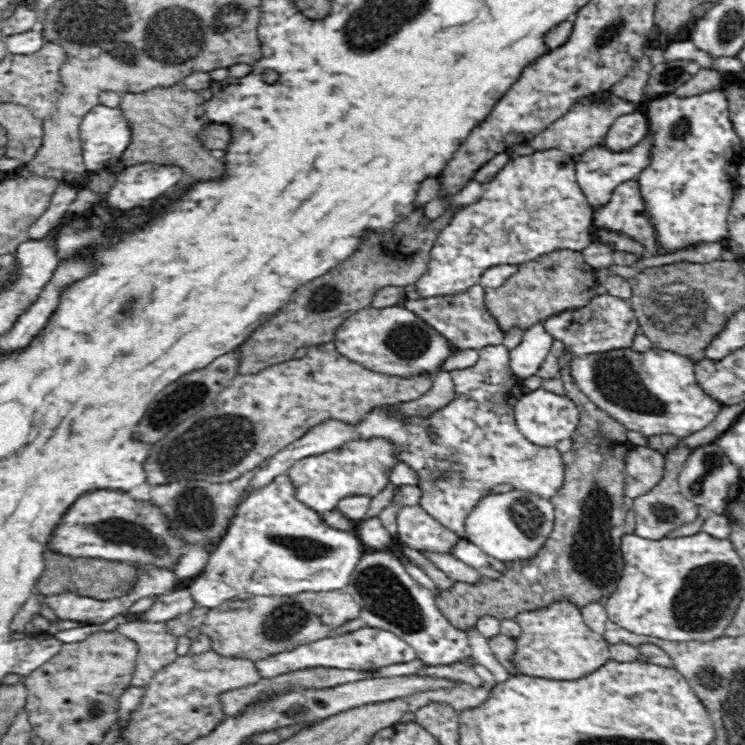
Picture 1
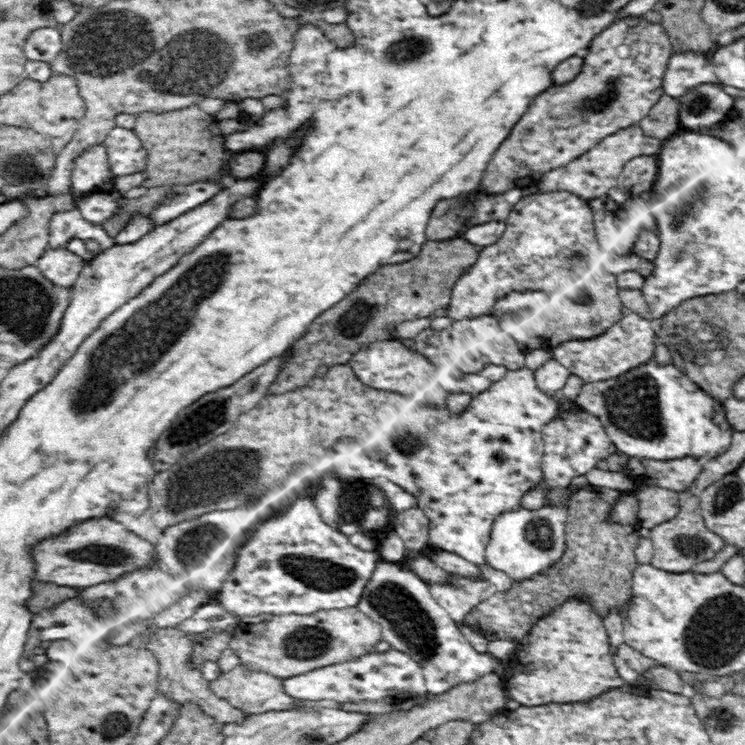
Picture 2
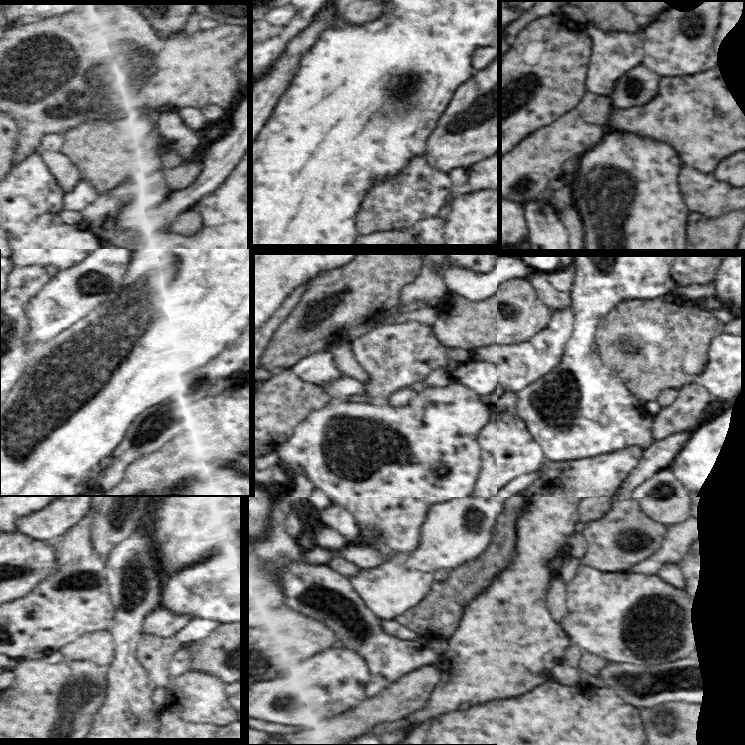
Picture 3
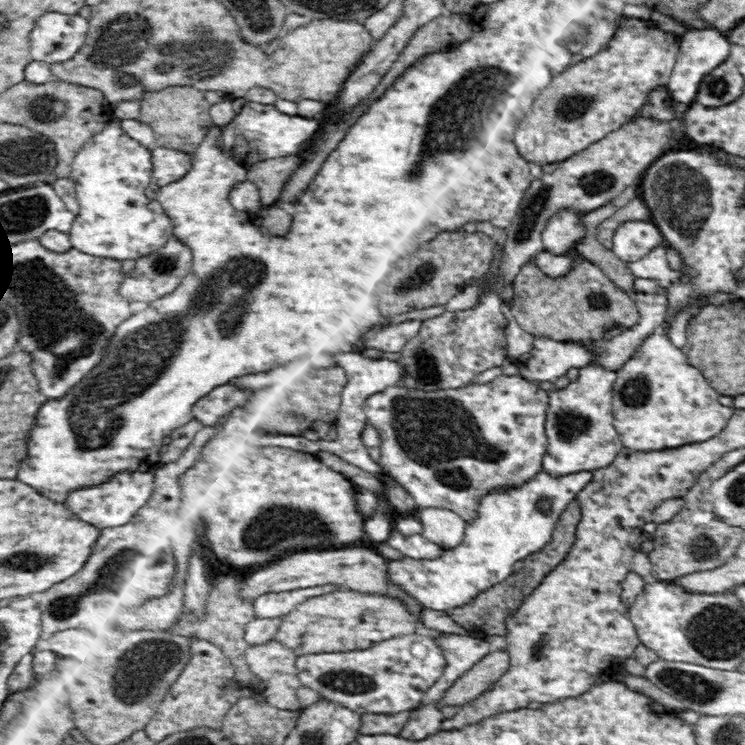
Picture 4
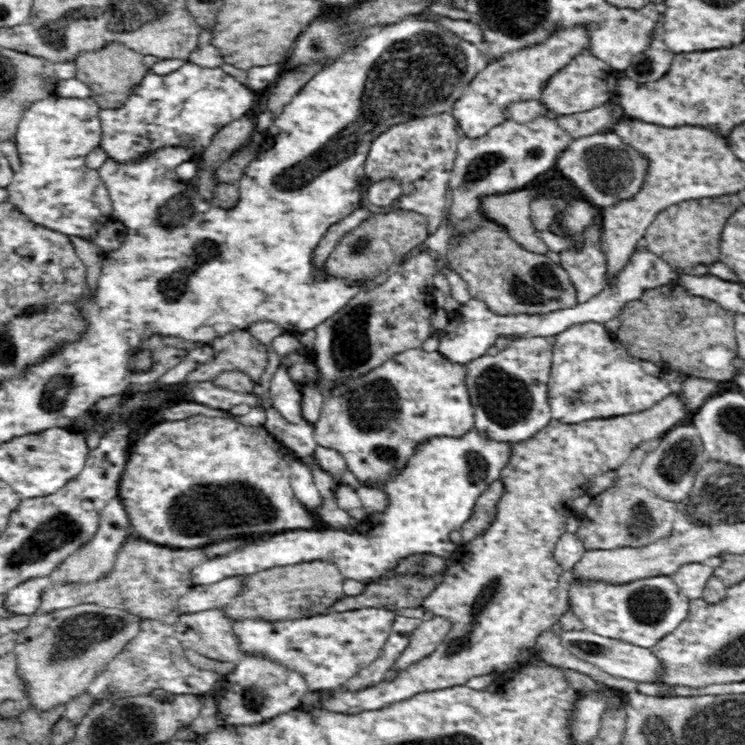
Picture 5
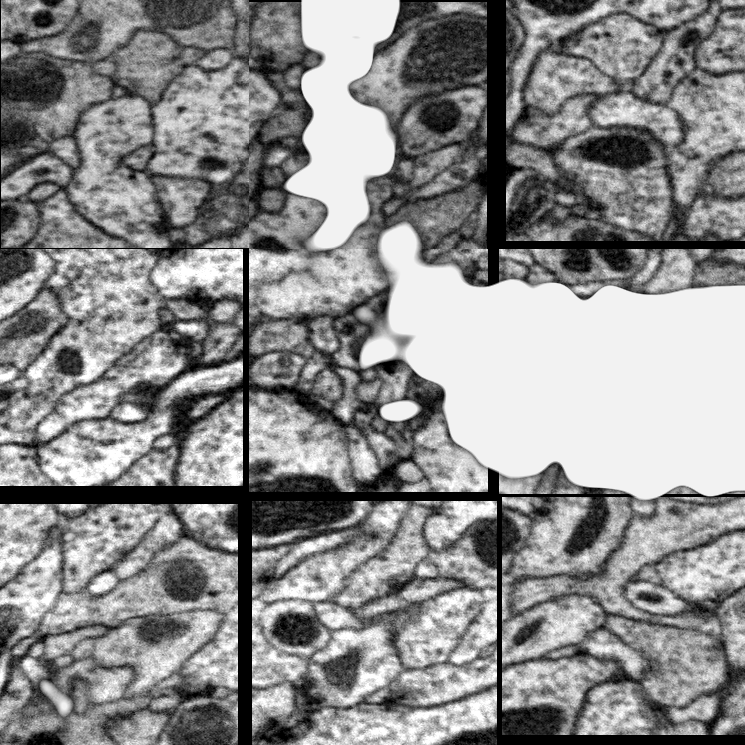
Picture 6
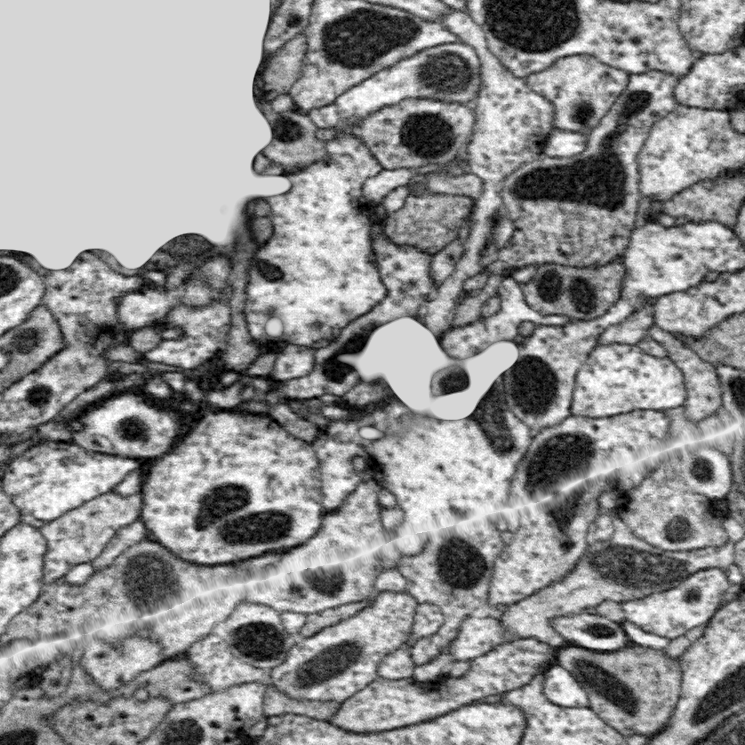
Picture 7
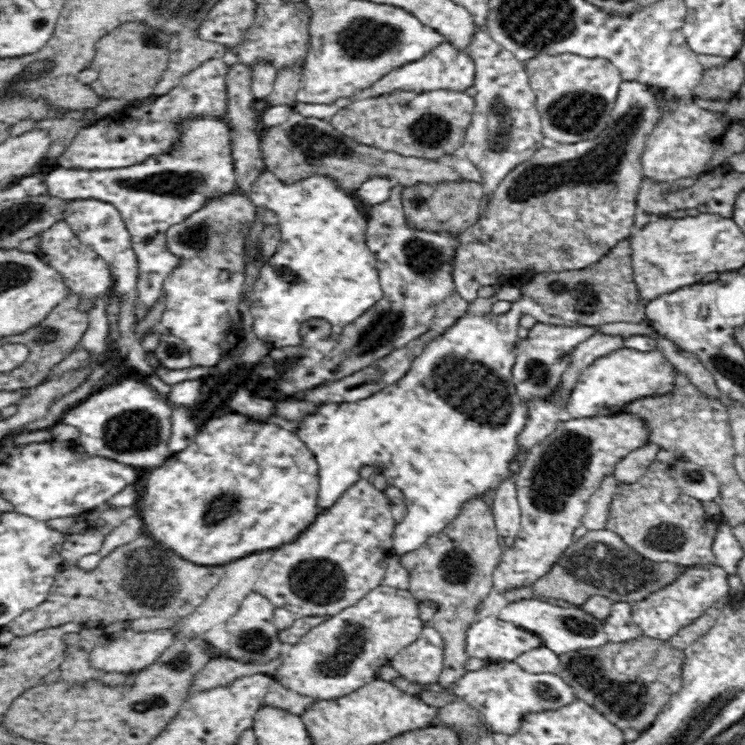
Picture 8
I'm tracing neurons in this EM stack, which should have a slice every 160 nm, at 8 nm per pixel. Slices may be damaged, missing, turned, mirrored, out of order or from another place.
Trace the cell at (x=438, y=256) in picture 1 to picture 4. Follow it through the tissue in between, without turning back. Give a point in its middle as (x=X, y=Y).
(x=567, y=228)

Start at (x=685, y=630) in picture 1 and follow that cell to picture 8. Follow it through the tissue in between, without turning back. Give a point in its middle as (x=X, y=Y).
(x=662, y=615)

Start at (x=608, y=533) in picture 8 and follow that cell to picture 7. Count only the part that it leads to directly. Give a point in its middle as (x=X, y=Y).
(x=623, y=569)

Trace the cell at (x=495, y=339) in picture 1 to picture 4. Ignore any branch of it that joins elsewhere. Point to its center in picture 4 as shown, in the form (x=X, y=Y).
(x=450, y=352)

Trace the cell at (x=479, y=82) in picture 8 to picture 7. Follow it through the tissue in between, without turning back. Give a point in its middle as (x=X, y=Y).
(x=512, y=122)

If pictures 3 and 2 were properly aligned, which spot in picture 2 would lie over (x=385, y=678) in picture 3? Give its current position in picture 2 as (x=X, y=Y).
(x=442, y=676)

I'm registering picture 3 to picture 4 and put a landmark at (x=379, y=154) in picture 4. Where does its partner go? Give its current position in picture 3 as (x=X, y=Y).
(x=301, y=150)

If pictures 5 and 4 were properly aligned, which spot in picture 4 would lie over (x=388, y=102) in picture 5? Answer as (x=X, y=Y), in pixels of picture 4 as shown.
(x=447, y=139)

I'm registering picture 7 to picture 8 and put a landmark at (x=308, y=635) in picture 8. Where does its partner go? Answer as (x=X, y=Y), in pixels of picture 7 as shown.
(x=312, y=634)

